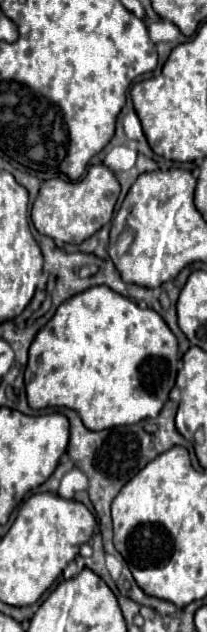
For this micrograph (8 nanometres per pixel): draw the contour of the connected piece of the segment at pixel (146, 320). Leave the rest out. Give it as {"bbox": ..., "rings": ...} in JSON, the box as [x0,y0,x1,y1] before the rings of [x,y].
{"bbox":[26,288,178,430],"rings":[[[88,288],[58,306],[50,324],[38,332],[30,346],[26,366],[26,394],[34,410],[46,406],[66,406],[80,414],[90,430],[112,426],[130,426],[144,418],[156,418],[176,384],[178,340],[166,326],[164,318],[152,308],[140,308],[130,298],[106,288]]]}

